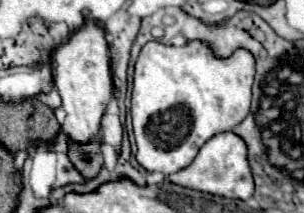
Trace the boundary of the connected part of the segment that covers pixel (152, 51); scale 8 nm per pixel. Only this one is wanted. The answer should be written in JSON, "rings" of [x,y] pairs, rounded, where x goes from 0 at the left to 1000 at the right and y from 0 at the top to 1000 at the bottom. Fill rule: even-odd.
{"rings":[[[490,192],[444,296],[431,549],[451,662],[451,756],[484,803],[563,822],[609,793],[648,709],[701,643],[760,615],[819,531],[839,352],[832,258],[806,230],[753,277],[707,277],[661,192],[602,221]]]}

